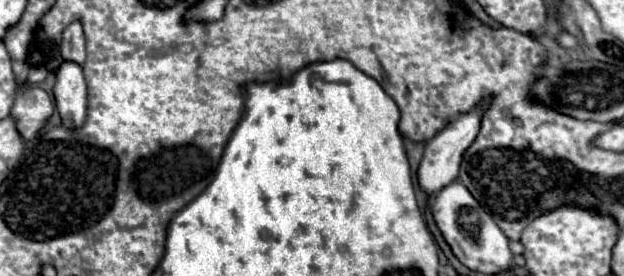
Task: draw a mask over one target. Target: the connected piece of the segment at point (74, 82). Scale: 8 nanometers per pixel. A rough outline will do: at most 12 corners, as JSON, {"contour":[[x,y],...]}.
{"contour":[[77,63],[55,75],[55,103],[63,127],[87,119],[87,87]]}

